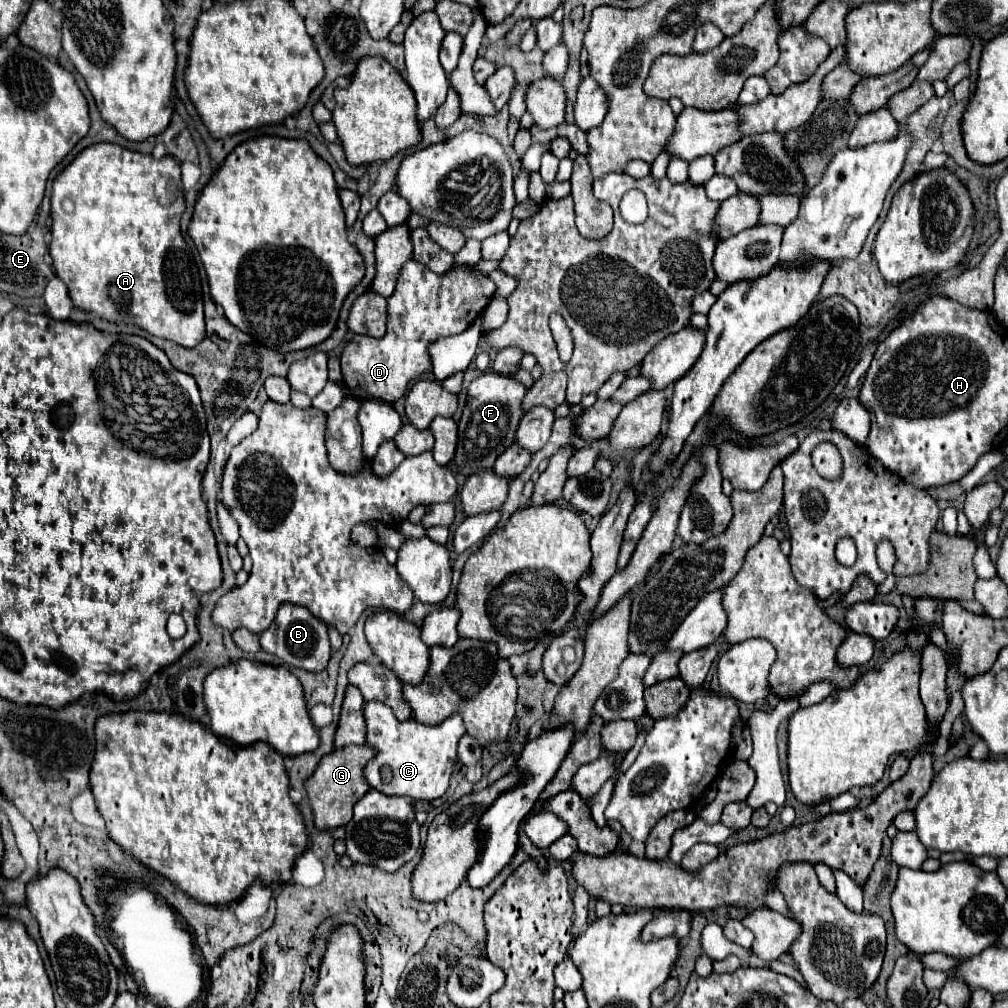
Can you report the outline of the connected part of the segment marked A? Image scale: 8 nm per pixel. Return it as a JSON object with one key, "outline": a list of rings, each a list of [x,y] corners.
{"outline":[[[114,143],[86,147],[56,175],[52,185],[50,257],[78,309],[92,311],[106,321],[134,323],[182,347],[196,347],[206,333],[202,285],[196,261],[180,233],[180,217],[186,205],[178,183],[178,165],[170,155],[156,159]]]}

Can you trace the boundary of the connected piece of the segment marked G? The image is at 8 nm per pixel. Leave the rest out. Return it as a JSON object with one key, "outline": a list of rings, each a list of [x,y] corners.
{"outline":[[[350,745],[350,747],[342,747],[338,751],[332,751],[330,755],[326,755],[316,771],[310,775],[310,779],[306,779],[304,789],[308,793],[308,801],[314,813],[314,825],[320,831],[328,831],[334,827],[344,827],[350,819],[352,819],[352,807],[358,799],[362,799],[368,791],[368,785],[362,777],[362,771],[366,767],[366,763],[376,755],[376,751],[368,745]]]}

